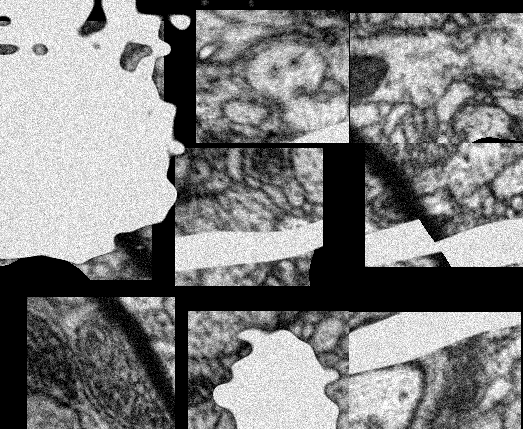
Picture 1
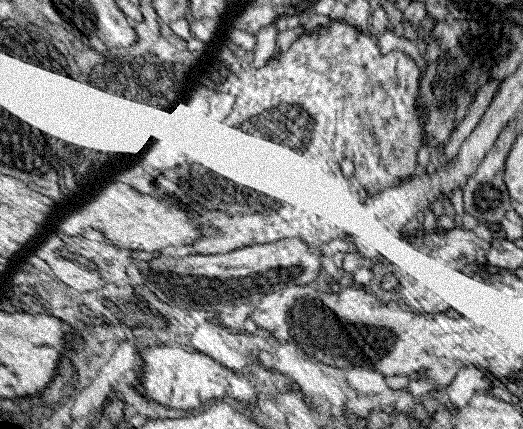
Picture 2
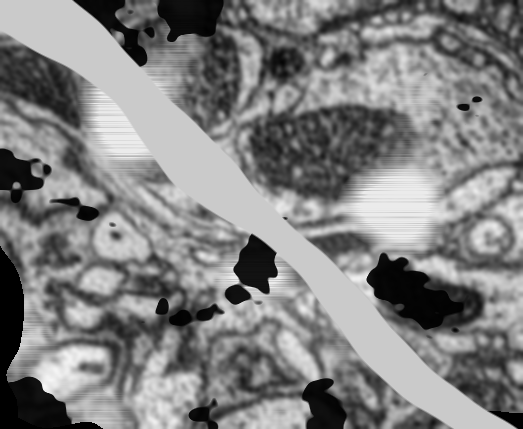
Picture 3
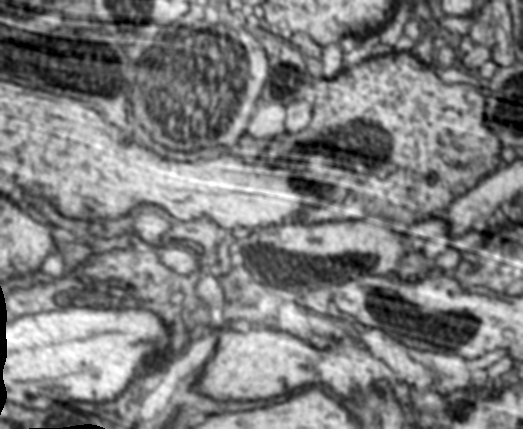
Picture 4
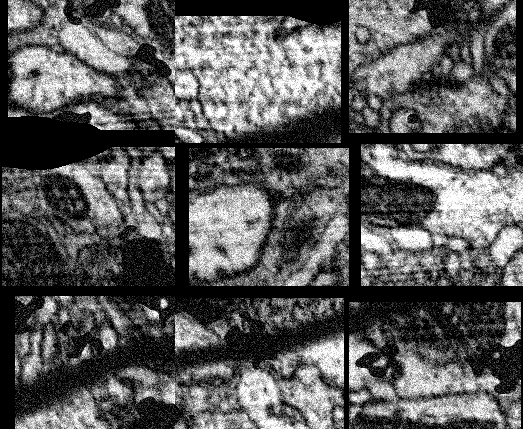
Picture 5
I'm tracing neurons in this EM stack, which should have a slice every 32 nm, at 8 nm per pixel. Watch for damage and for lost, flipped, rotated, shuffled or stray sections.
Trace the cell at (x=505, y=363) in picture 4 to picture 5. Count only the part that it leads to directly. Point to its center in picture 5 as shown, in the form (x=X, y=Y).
(x=455, y=244)

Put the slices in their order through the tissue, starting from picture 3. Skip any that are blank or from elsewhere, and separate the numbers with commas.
3, 1, 5, 2, 4

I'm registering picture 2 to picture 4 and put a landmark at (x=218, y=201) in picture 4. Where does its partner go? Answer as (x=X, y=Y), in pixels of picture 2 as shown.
(x=107, y=221)

